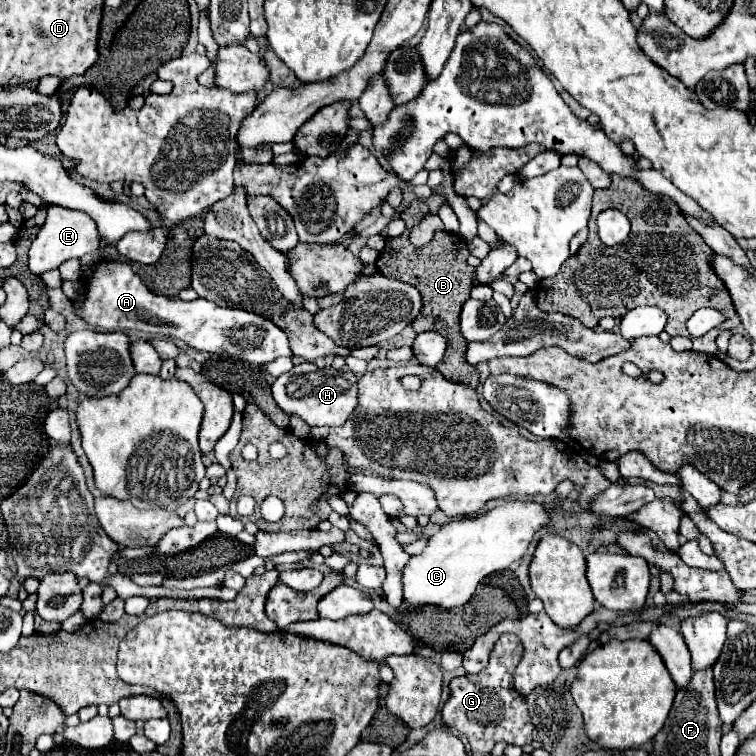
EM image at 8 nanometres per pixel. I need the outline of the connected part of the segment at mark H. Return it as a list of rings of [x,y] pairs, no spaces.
[[[300,362],[290,372],[276,378],[272,394],[286,414],[298,414],[310,426],[342,426],[358,402],[358,376],[350,370],[318,368],[314,362]]]

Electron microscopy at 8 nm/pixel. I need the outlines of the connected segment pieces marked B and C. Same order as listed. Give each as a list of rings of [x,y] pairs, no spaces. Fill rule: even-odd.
[[[438,230],[434,240],[430,240],[430,244],[420,248],[412,246],[408,240],[396,240],[390,252],[380,254],[376,266],[378,270],[384,270],[384,274],[396,276],[402,282],[408,282],[420,290],[424,306],[422,314],[416,318],[412,328],[416,332],[440,332],[448,340],[452,348],[450,352],[458,352],[458,366],[436,366],[436,368],[446,378],[454,378],[454,382],[464,382],[476,388],[480,376],[478,370],[472,364],[468,364],[464,358],[468,342],[460,334],[460,312],[464,302],[470,298],[470,288],[474,286],[474,274],[476,274],[476,268],[470,268],[466,264],[466,256],[468,256],[466,244],[458,236]]]
[[[504,502],[502,506],[486,512],[486,516],[452,520],[442,524],[430,538],[422,554],[410,556],[404,566],[402,578],[402,602],[408,610],[418,606],[440,606],[458,608],[464,606],[478,582],[496,572],[510,568],[520,560],[532,542],[536,530],[548,524],[548,516],[538,502]]]

